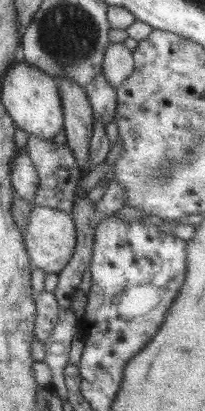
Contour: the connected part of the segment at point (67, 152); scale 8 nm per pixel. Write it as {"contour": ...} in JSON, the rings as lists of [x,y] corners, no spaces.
{"contour":[[[29,135],[26,151],[30,155],[40,182],[35,196],[36,205],[52,207],[64,212],[72,211],[75,189],[78,186],[80,169],[71,148],[66,144],[55,144],[54,139],[43,139],[42,136]]]}

